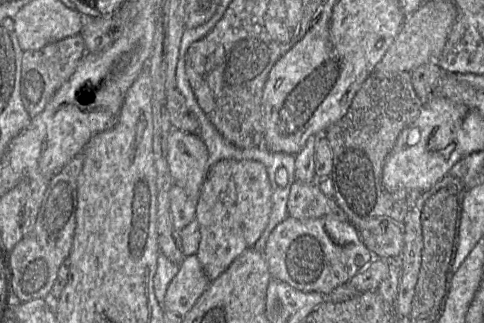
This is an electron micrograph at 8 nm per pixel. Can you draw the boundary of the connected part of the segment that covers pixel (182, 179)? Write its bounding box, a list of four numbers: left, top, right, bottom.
[167,129,209,201]

